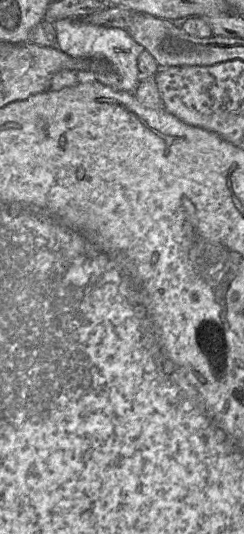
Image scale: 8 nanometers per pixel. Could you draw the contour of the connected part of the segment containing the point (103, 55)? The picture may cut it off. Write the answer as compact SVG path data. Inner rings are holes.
M66 18L53 23L57 34L57 47L62 52L76 58L105 61L101 65L101 71L93 73L93 77L100 83L109 87L119 86L126 89L126 85L132 85L134 79L141 80L137 59L145 49L125 29L94 25L80 18Z

